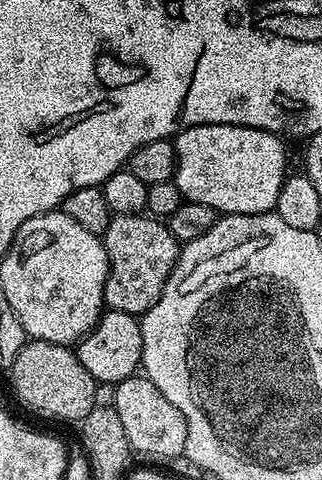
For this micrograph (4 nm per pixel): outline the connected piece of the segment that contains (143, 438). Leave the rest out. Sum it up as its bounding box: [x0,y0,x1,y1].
[114,374,188,460]

